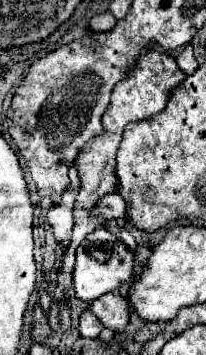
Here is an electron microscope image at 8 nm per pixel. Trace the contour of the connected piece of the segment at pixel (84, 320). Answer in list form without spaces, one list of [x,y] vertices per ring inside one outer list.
[[[84,311],[80,315],[80,337],[88,337],[88,339],[96,339],[98,333],[104,329],[104,325],[92,315],[92,311]]]

